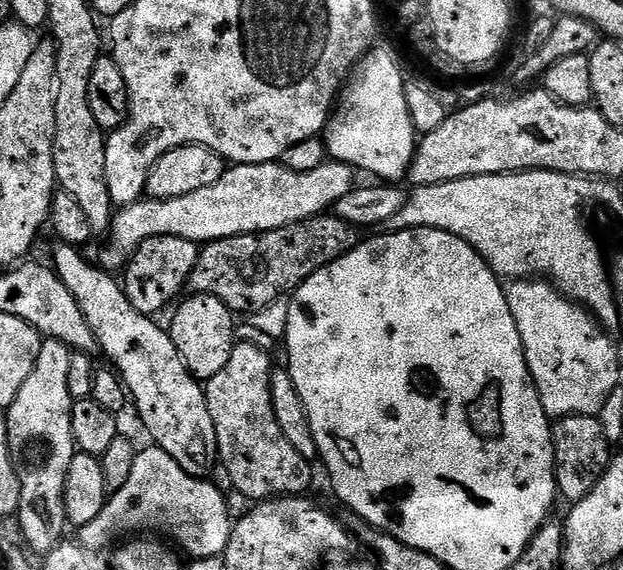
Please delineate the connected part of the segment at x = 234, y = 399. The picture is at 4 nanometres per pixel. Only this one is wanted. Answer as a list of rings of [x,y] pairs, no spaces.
[[[238,341],[231,352],[231,360],[211,380],[204,383],[207,408],[211,412],[211,420],[215,424],[217,437],[217,457],[220,465],[229,473],[229,482],[245,498],[253,500],[272,500],[301,496],[313,482],[313,470],[310,459],[299,456],[295,447],[283,436],[283,428],[279,428],[279,420],[275,420],[275,408],[271,404],[271,376],[275,363],[261,346],[253,342]]]

